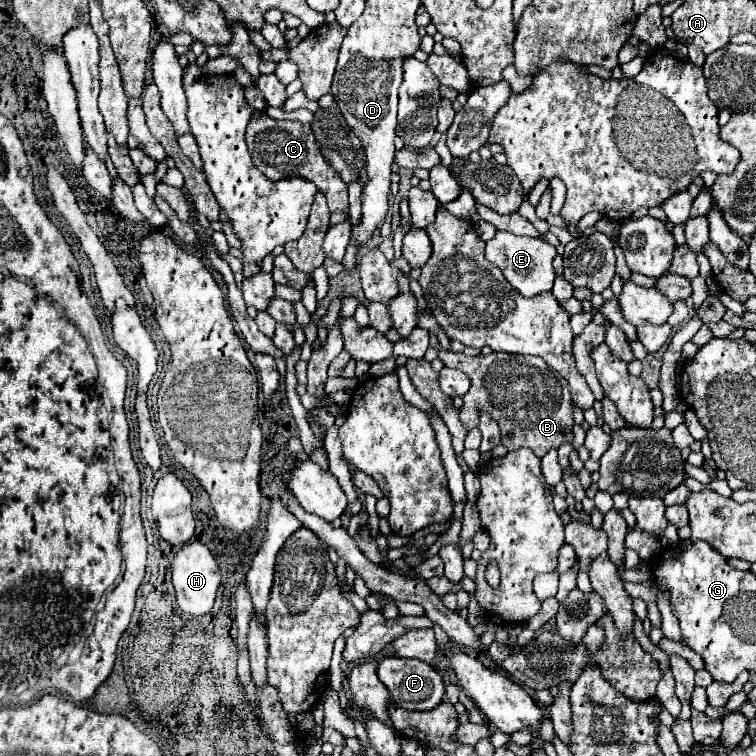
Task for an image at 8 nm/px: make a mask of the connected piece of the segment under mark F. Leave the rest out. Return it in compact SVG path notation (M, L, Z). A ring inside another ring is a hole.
M397 656L383 658L379 662L377 674L379 674L379 680L387 686L391 700L397 706L407 708L407 710L433 710L445 694L445 684L443 684L441 674L431 664L421 662L421 660L411 660L411 658L407 660L407 658L397 658Z

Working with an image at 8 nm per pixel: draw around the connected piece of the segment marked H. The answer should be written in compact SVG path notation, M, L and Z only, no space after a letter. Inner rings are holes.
M195 540L195 542L183 544L173 554L169 570L165 570L165 574L169 574L171 580L173 580L173 588L175 588L175 594L177 594L177 606L183 612L187 612L187 614L207 614L207 612L211 612L217 588L221 584L221 574L219 574L219 566L217 566L211 550L203 542Z

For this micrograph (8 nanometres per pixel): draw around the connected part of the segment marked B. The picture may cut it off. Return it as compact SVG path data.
M429 332L429 342L431 342L431 348L437 348L439 360L443 360L445 366L463 370L471 380L471 388L463 396L463 406L459 408L459 420L467 428L477 428L479 416L483 412L487 412L497 420L497 424L501 428L501 444L503 446L507 446L511 450L529 448L539 458L543 458L551 448L559 448L565 442L573 442L573 432L571 432L571 428L573 428L573 400L569 394L569 384L565 382L565 378L561 378L561 374L557 374L553 368L549 368L545 364L545 360L541 360L537 356L507 354L507 352L491 352L489 356L465 356L463 352L443 350L439 344L439 338L433 332Z

